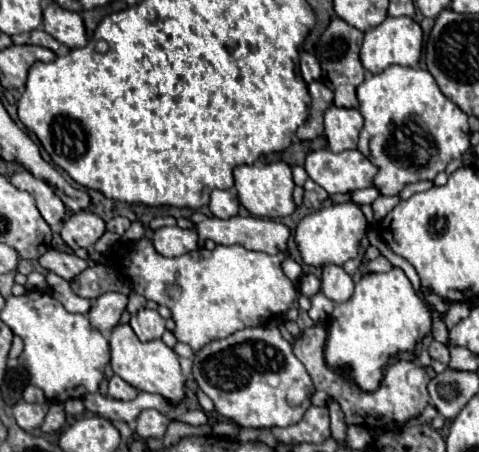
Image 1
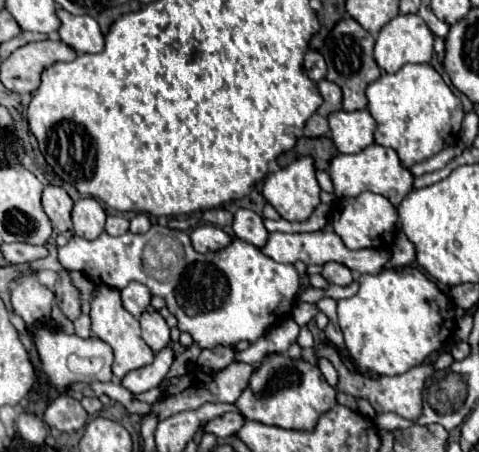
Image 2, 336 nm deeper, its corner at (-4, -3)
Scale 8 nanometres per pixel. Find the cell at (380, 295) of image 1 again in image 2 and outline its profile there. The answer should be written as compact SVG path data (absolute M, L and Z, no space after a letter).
M416 267L384 269L376 275L360 275L360 289L354 297L338 301L338 323L344 333L344 353L350 355L352 367L362 375L400 375L420 365L430 353L442 349L456 325L454 309L448 297L424 277Z

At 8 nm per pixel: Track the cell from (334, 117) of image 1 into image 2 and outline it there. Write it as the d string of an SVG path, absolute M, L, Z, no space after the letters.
M336 111L328 117L332 141L340 153L360 153L364 147L374 143L374 129L376 123L372 115L362 111Z

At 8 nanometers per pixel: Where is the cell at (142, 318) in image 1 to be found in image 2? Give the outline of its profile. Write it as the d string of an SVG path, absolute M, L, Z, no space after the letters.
M152 309L144 311L140 315L140 327L142 327L142 339L154 353L162 351L170 343L170 329L158 311Z

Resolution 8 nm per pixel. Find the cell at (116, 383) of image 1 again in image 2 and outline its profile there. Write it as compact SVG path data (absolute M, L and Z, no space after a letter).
M162 349L160 353L156 353L156 359L152 365L146 365L142 369L136 369L136 371L130 371L124 379L122 379L122 385L134 393L134 395L140 395L140 393L146 393L150 391L152 387L160 385L164 375L168 373L170 365L174 361L174 353L172 349Z

